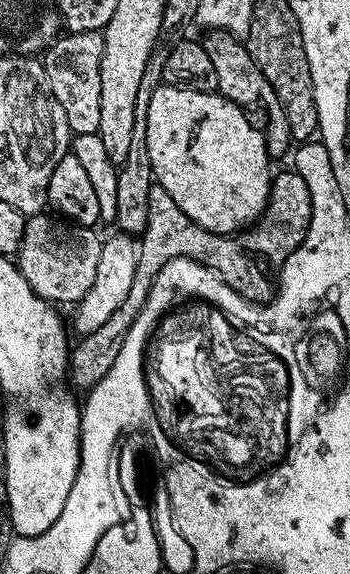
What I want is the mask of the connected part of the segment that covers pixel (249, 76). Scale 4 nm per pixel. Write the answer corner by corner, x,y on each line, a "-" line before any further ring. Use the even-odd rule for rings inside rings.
208,30
203,33
202,43
210,63
214,65
214,74
218,74
216,91
230,102
240,105
241,109
248,110
251,104
261,104
268,115
268,125
263,125
262,131
268,142
269,157
284,156
288,152
288,144
292,135
286,122
286,110
282,110
282,102
278,102
278,94
274,94
274,86
266,82
266,78
258,70
254,58
248,52
247,43
241,42
228,32

